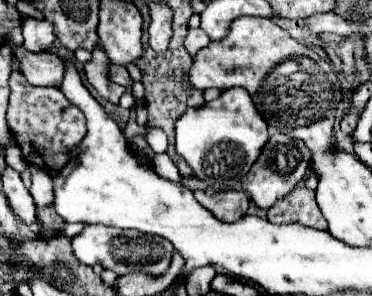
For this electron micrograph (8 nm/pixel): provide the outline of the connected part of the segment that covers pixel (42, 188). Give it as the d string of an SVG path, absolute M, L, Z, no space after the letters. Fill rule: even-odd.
M30 168L32 172L32 188L30 194L36 202L36 208L46 208L54 202L54 186L52 178L46 172L40 172L40 168Z

